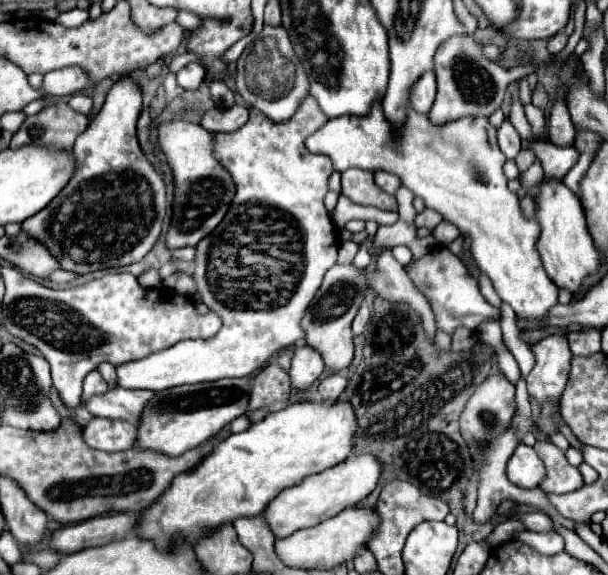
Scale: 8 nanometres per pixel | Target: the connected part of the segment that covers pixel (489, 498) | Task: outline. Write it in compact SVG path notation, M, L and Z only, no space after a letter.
M507 429L507 431L505 431L497 441L489 443L487 447L483 447L483 449L473 447L473 449L471 449L473 453L479 453L479 455L483 457L483 465L481 465L481 481L479 481L479 501L477 501L477 509L475 509L475 513L473 513L473 521L475 521L475 523L479 523L479 525L481 525L481 523L491 521L491 517L495 515L497 505L499 505L501 501L505 501L505 499L515 499L515 501L521 501L521 503L527 503L527 505L533 505L533 507L537 507L537 509L545 511L549 517L553 517L553 521L555 521L557 525L561 525L561 527L565 527L565 529L575 531L575 523L573 523L571 519L565 519L563 515L559 515L559 513L555 511L555 507L549 503L547 495L545 495L541 489L525 491L525 489L515 487L513 483L509 483L509 479L507 479L507 475L505 475L505 465L507 465L509 457L513 455L515 447L517 447L515 431L513 431L513 429Z

